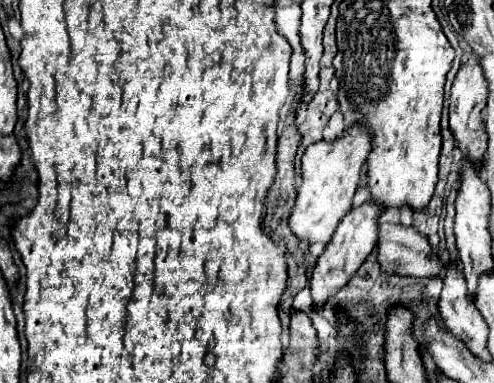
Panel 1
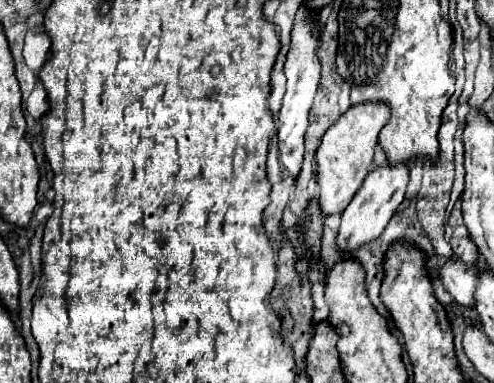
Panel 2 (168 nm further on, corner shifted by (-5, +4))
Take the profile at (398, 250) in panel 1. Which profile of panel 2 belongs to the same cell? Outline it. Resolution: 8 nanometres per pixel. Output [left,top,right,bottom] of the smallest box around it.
[440,260,478,308]

